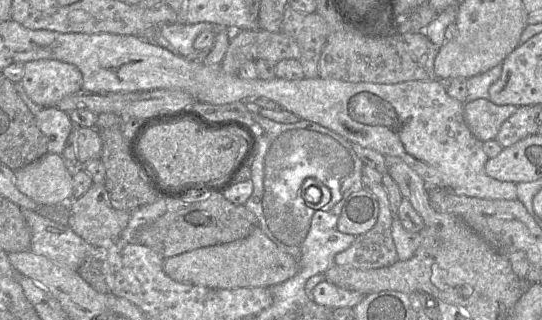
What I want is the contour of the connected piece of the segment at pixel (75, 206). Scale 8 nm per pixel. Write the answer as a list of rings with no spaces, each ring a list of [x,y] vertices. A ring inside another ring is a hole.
[[[104,183],[93,184],[82,197],[69,202],[69,217],[67,226],[86,243],[96,249],[107,249],[109,244],[118,240],[126,228],[130,212],[112,207]]]

